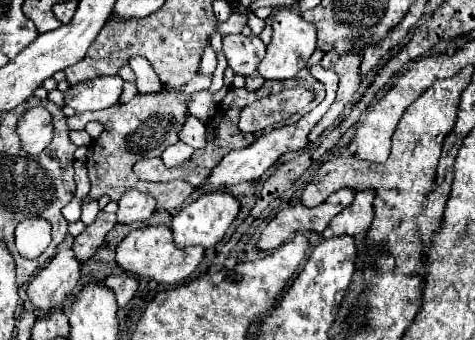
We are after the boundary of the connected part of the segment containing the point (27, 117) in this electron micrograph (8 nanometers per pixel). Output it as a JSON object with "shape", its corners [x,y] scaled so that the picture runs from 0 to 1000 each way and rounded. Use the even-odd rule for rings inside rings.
{"shape":[[[95,315],[57,321],[36,356],[36,397],[44,409],[44,438],[61,456],[86,450],[112,403],[112,344]]]}

